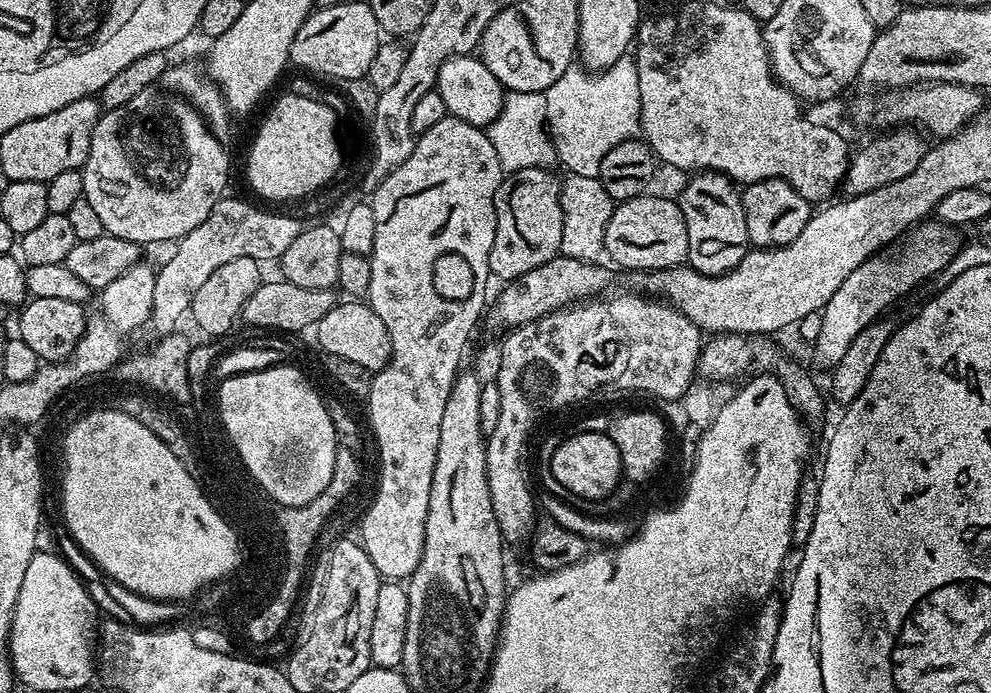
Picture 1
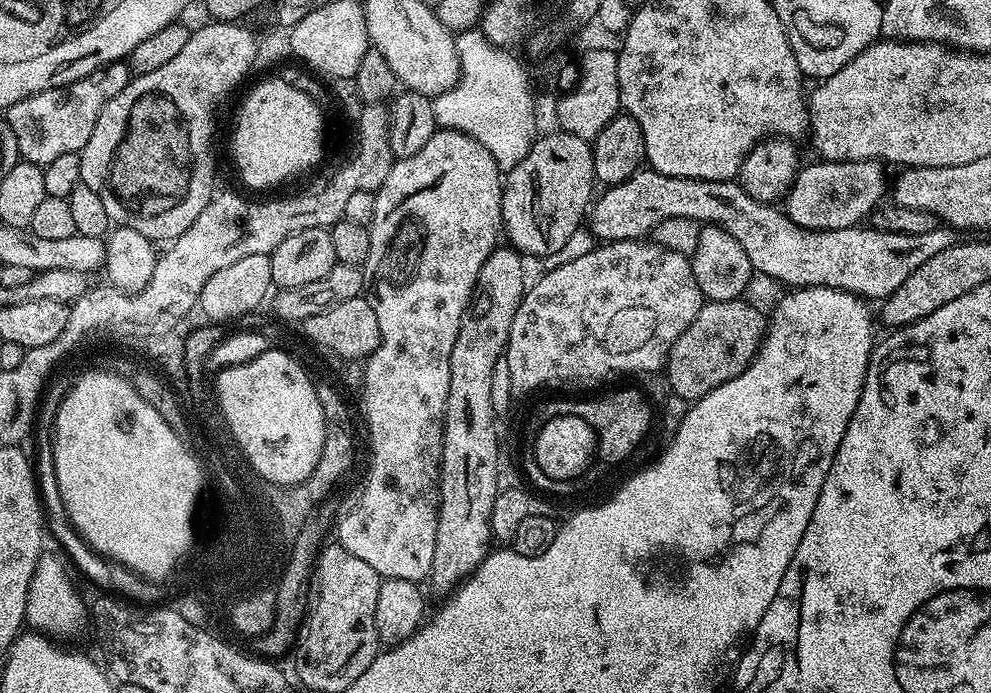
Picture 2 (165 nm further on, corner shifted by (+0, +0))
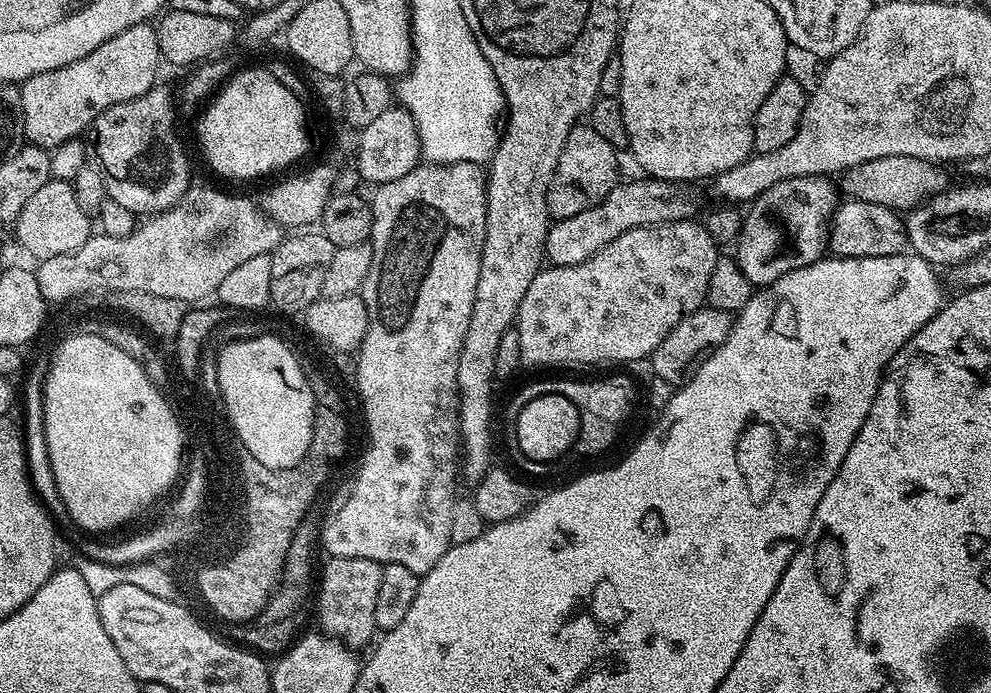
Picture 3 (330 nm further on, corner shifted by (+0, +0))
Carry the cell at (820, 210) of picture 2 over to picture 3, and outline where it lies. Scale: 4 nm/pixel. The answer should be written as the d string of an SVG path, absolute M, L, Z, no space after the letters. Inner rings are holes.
M803 176L783 180L778 182L778 186L770 186L770 190L751 201L749 208L752 209L747 209L740 236L734 245L735 262L748 283L753 286L767 286L790 270L798 270L821 260L828 246L828 226L836 213L837 203L837 185L827 176Z

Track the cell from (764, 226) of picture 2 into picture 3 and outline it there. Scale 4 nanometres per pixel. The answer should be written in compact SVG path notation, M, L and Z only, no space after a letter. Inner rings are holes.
M639 178L629 184L617 183L615 188L606 194L594 206L582 210L565 220L557 220L549 227L544 243L544 254L549 265L578 266L578 262L586 262L602 246L610 246L614 238L626 234L643 224L669 224L689 219L693 215L692 200L683 192L679 183L670 180L654 180Z

